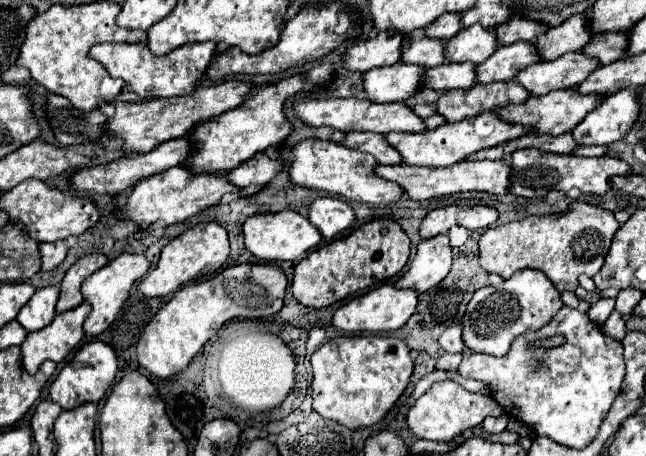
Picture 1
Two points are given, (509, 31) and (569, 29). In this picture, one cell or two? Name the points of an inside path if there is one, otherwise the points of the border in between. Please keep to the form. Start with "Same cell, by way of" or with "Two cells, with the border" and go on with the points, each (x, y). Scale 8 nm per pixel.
Two cells, with the border (533, 43), (533, 41), (537, 40), (538, 36), (544, 34), (544, 32), (546, 32), (546, 30), (548, 30), (549, 27)

